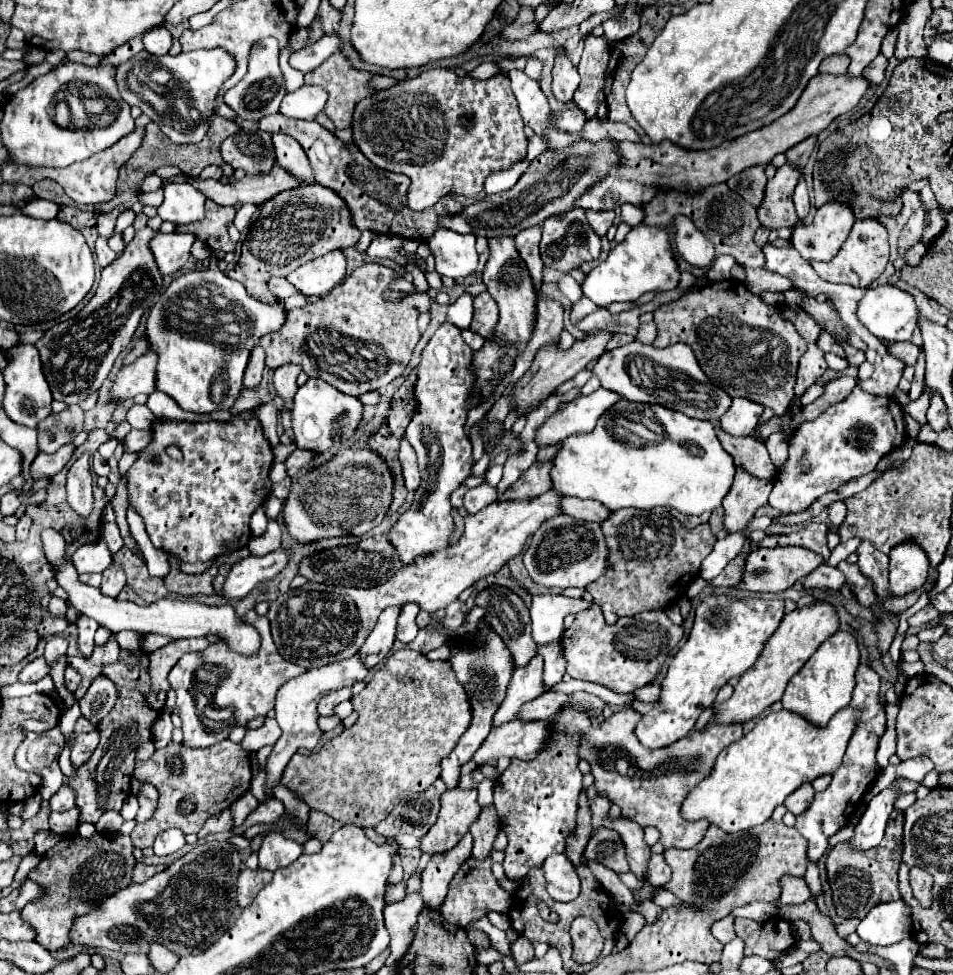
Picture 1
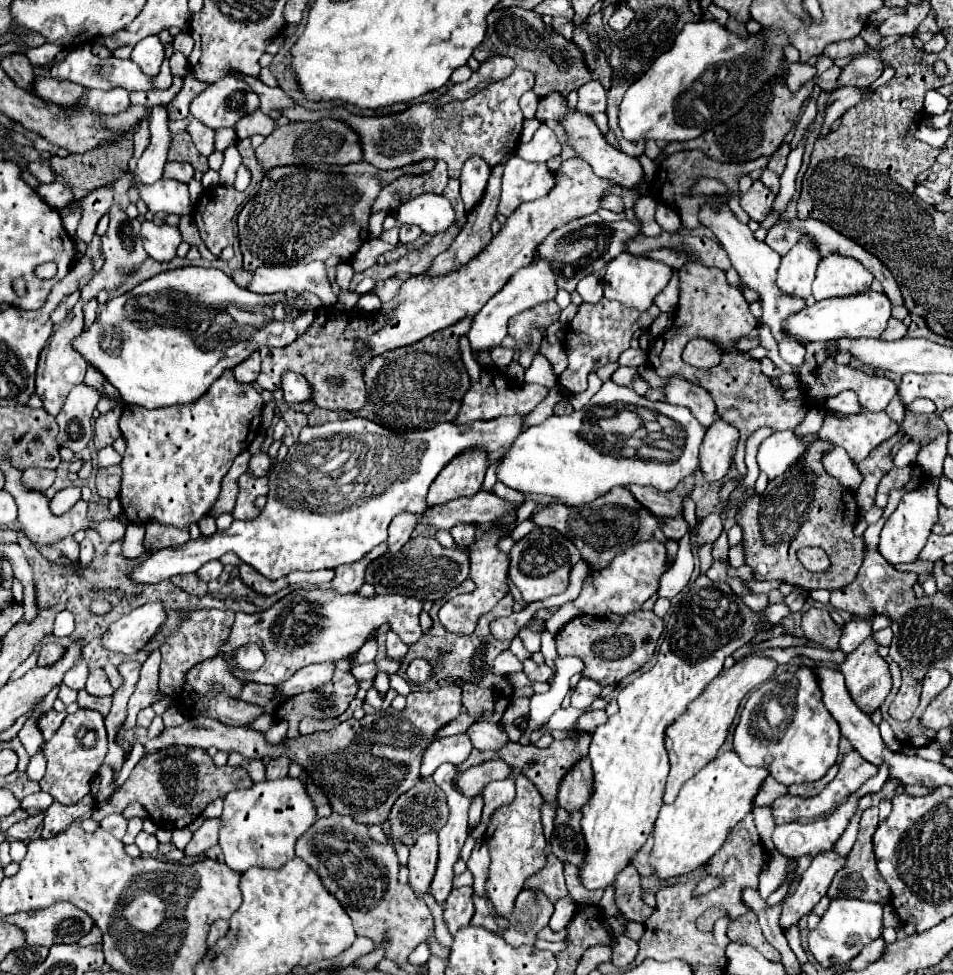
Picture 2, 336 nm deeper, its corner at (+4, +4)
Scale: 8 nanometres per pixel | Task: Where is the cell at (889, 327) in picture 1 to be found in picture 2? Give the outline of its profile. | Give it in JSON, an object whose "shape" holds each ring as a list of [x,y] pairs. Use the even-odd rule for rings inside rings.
{"shape":[[[867,291],[853,297],[833,297],[817,301],[811,307],[805,307],[803,311],[797,311],[785,319],[783,329],[787,337],[793,337],[799,343],[811,343],[811,341],[829,341],[839,337],[881,337],[881,333],[887,327],[887,321],[891,317],[891,301],[883,293]]]}

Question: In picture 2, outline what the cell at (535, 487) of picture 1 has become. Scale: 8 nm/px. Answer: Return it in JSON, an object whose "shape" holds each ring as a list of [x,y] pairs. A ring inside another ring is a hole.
{"shape":[[[455,525],[451,529],[451,537],[457,547],[467,547],[475,539],[475,525]]]}

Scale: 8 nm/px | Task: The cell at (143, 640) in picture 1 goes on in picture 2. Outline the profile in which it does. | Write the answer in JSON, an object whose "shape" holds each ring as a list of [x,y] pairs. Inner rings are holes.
{"shape":[[[147,603],[119,621],[115,621],[101,637],[101,645],[109,651],[135,655],[163,625],[165,611],[161,603]]]}

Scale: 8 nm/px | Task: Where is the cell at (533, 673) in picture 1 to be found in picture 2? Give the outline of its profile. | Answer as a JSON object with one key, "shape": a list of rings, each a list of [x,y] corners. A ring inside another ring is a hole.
{"shape":[[[465,733],[433,741],[425,749],[425,755],[423,755],[423,761],[421,761],[421,777],[433,775],[433,771],[441,763],[453,763],[453,765],[463,763],[469,757],[471,749],[473,749],[471,741],[469,741],[469,737]]]}

